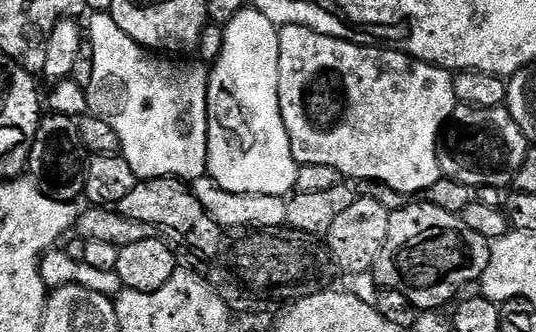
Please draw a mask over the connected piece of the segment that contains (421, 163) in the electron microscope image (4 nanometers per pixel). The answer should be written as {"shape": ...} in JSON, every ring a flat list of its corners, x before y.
{"shape":[[284,25,279,29,279,106,285,131,289,135,291,150,300,165,333,167,338,171,340,178,350,179,355,183,376,181,404,195,426,194,427,190,432,189,441,180,439,138,447,122,455,114,457,102,454,76,439,65,418,61,416,57,410,57,408,53,398,53,395,49,380,49,374,45,354,45,351,41,341,41,336,37,321,35,300,25]]}

